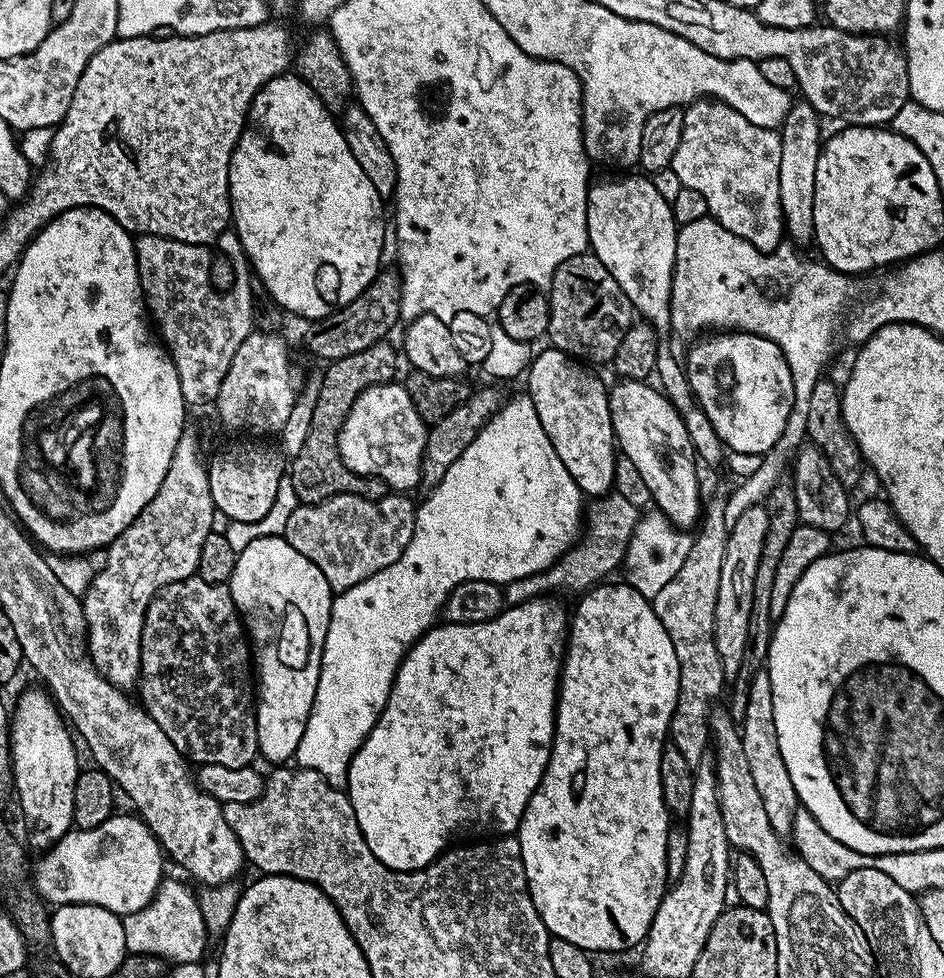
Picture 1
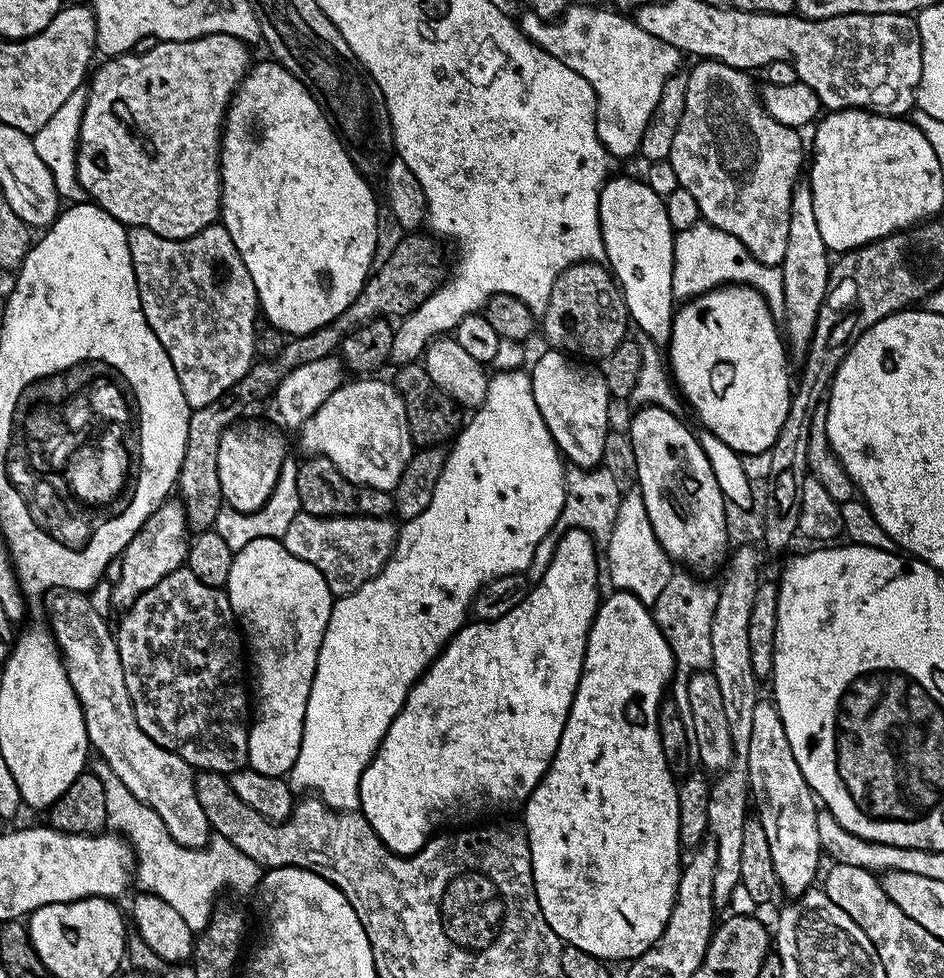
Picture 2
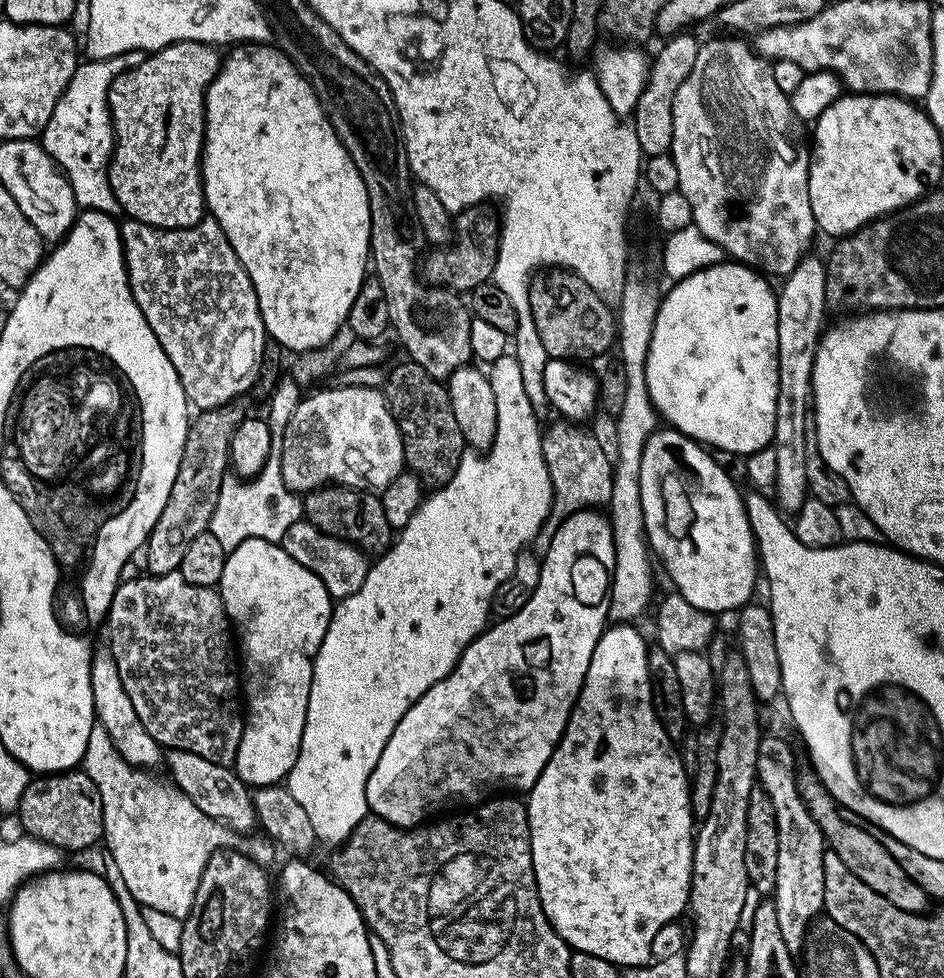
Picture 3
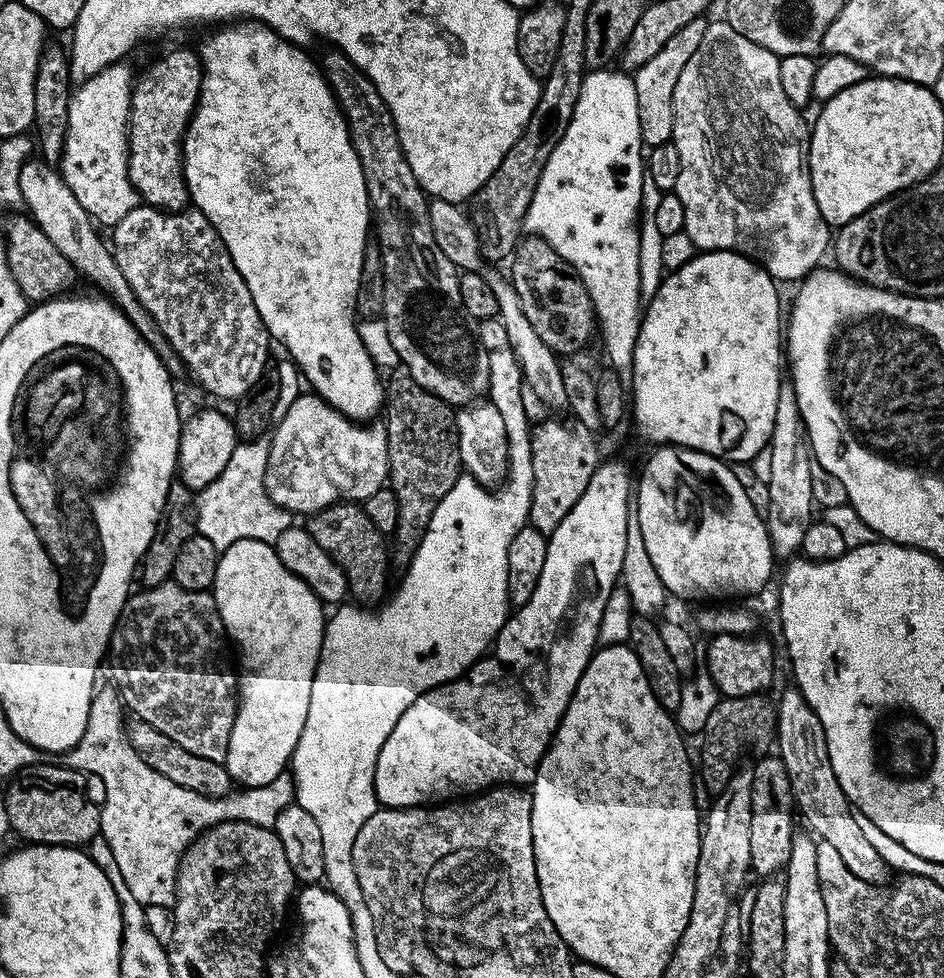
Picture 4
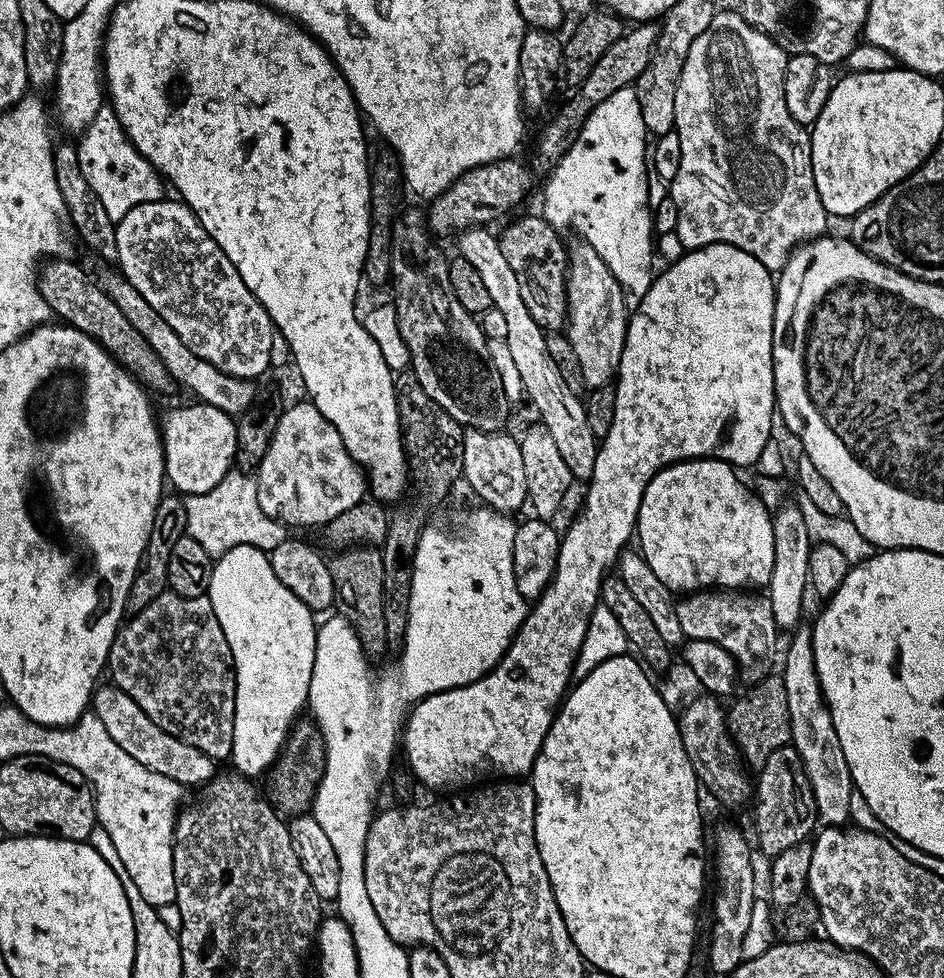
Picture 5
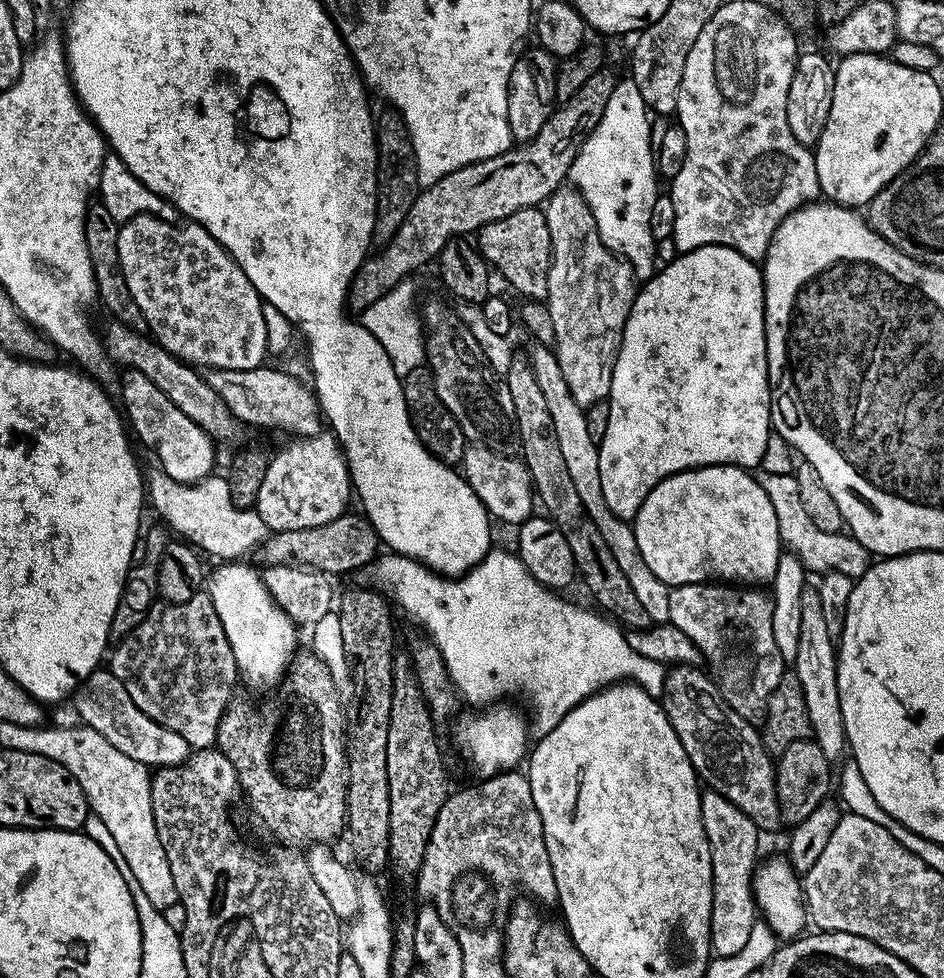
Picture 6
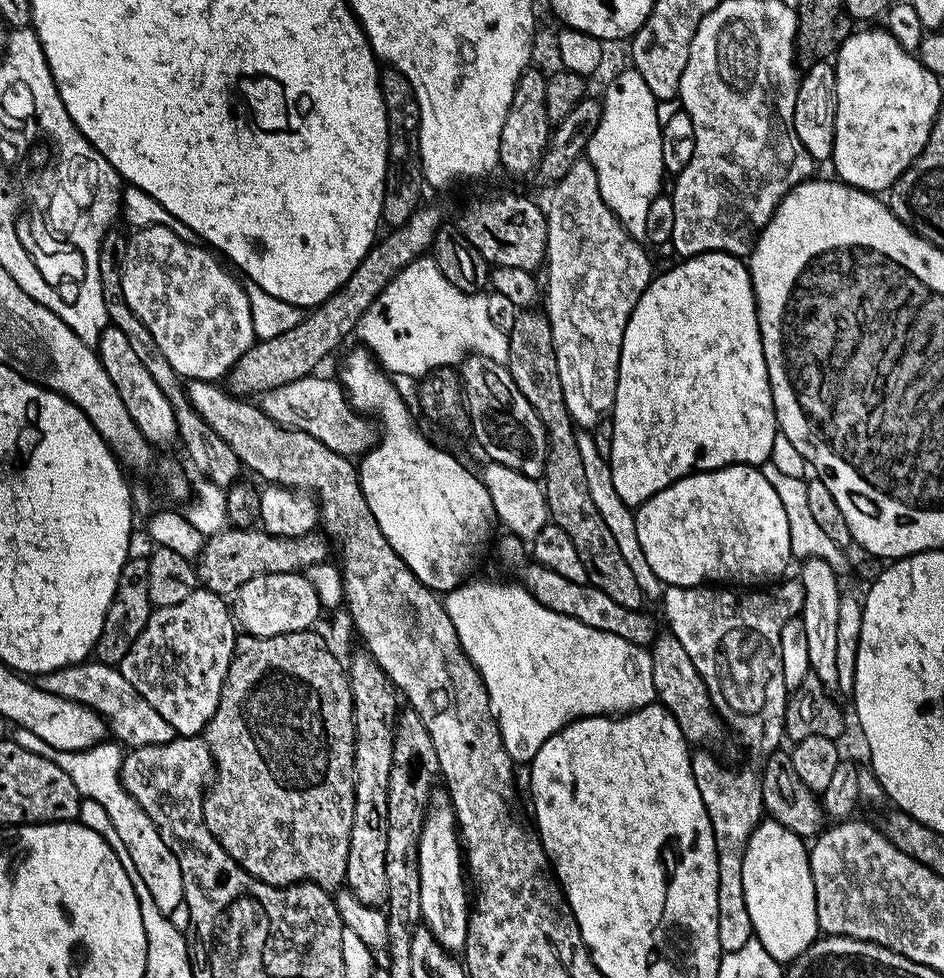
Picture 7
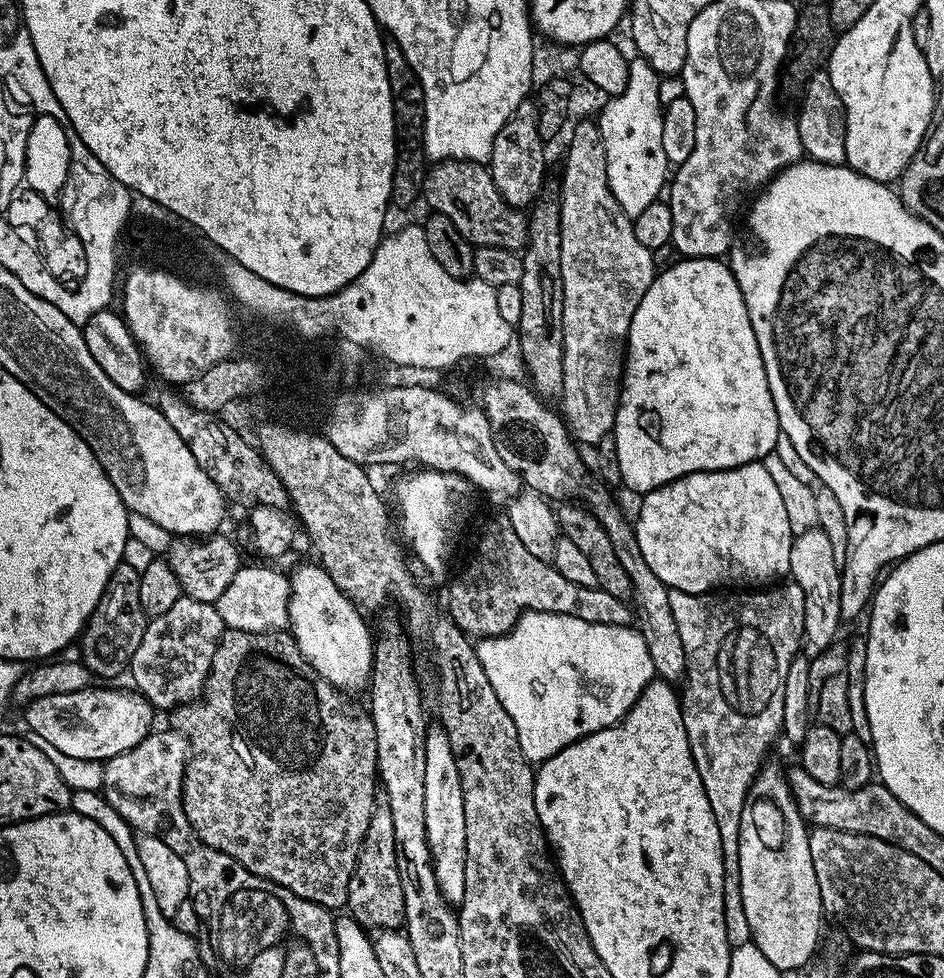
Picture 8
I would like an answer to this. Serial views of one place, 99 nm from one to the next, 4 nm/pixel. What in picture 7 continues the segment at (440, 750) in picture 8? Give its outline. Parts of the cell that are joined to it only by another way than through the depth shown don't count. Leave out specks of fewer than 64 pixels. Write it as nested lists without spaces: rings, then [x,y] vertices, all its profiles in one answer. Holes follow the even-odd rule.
[[[433,791],[428,799],[428,812],[424,816],[416,861],[422,894],[420,918],[423,927],[428,928],[433,938],[448,952],[463,953],[470,915],[470,888],[466,883],[466,856],[462,851],[456,811],[447,791]]]

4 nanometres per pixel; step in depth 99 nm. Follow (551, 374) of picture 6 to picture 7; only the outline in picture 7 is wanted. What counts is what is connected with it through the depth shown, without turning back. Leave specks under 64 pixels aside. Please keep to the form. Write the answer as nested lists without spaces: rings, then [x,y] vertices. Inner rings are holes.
[[[580,430],[576,433],[576,445],[578,455],[582,458],[582,471],[586,474],[586,490],[590,490],[590,498],[594,501],[594,506],[598,506],[598,514],[602,514],[602,522],[606,522],[610,534],[614,534],[614,543],[618,545],[618,550],[622,553],[622,558],[626,558],[630,570],[637,580],[638,586],[642,586],[645,597],[649,601],[659,601],[662,596],[662,585],[658,574],[650,570],[650,562],[646,562],[646,553],[642,550],[642,542],[638,542],[638,526],[636,525],[636,513],[628,507],[622,498],[618,498],[618,490],[614,490],[614,478],[612,468],[608,465],[608,458],[598,454],[598,446],[594,446],[592,432]]]

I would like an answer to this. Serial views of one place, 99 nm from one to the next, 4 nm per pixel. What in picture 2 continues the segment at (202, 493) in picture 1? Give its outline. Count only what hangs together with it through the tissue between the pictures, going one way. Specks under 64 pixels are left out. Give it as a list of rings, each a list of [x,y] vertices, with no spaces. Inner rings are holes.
[[[169,498],[161,504],[154,514],[140,527],[138,534],[124,547],[118,560],[120,577],[112,588],[112,600],[119,606],[132,604],[139,596],[166,578],[174,570],[185,567],[188,559],[188,545],[190,543],[190,529],[188,519],[184,513],[184,506],[179,499]]]

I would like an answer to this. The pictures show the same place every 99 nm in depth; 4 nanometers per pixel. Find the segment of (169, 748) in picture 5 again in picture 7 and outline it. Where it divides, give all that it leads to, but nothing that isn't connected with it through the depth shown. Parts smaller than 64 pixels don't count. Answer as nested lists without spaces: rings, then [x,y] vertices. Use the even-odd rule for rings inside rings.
[[[99,662],[71,664],[35,677],[34,683],[46,690],[46,694],[58,694],[58,698],[70,698],[70,702],[78,702],[94,709],[97,714],[103,716],[111,735],[113,732],[117,736],[113,737],[129,749],[165,744],[177,735],[170,722],[166,722],[166,718],[162,718],[162,714],[158,714],[158,710],[154,710],[150,702],[143,700],[138,690],[130,686],[130,682],[126,682],[119,667]]]

